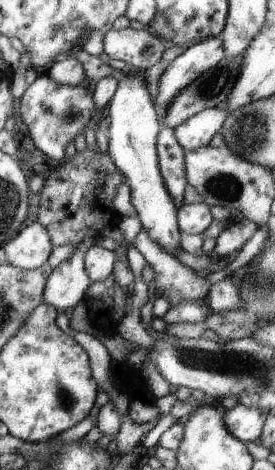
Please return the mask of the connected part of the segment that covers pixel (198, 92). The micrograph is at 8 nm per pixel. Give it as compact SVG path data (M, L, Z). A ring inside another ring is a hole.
M241 52L241 56L235 56L235 58L227 58L224 56L219 64L203 72L193 82L189 82L175 98L169 100L171 106L167 106L167 110L164 112L164 118L161 118L161 124L164 124L163 126L167 128L177 128L181 122L185 122L185 120L195 116L198 112L207 110L207 108L216 107L223 100L227 101L229 92L233 90L234 84L237 82L237 76L241 74L243 58L244 52Z

